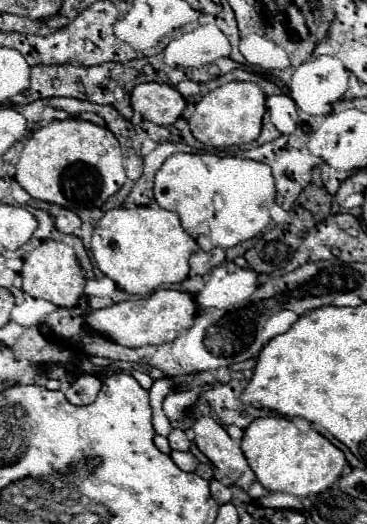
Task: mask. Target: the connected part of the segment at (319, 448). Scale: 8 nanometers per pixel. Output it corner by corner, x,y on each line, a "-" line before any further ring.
286,417
254,419
240,441
250,467
268,491
286,491
292,495
310,495
326,491
344,469
344,453
314,429
300,431

